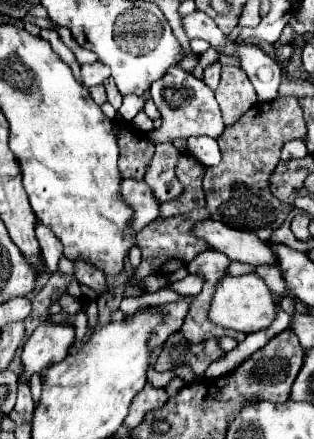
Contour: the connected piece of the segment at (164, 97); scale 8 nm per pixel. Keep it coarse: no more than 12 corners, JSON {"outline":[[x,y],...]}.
{"outline":[[170,67],[150,95],[162,125],[152,145],[218,137],[226,127],[212,89]]}

